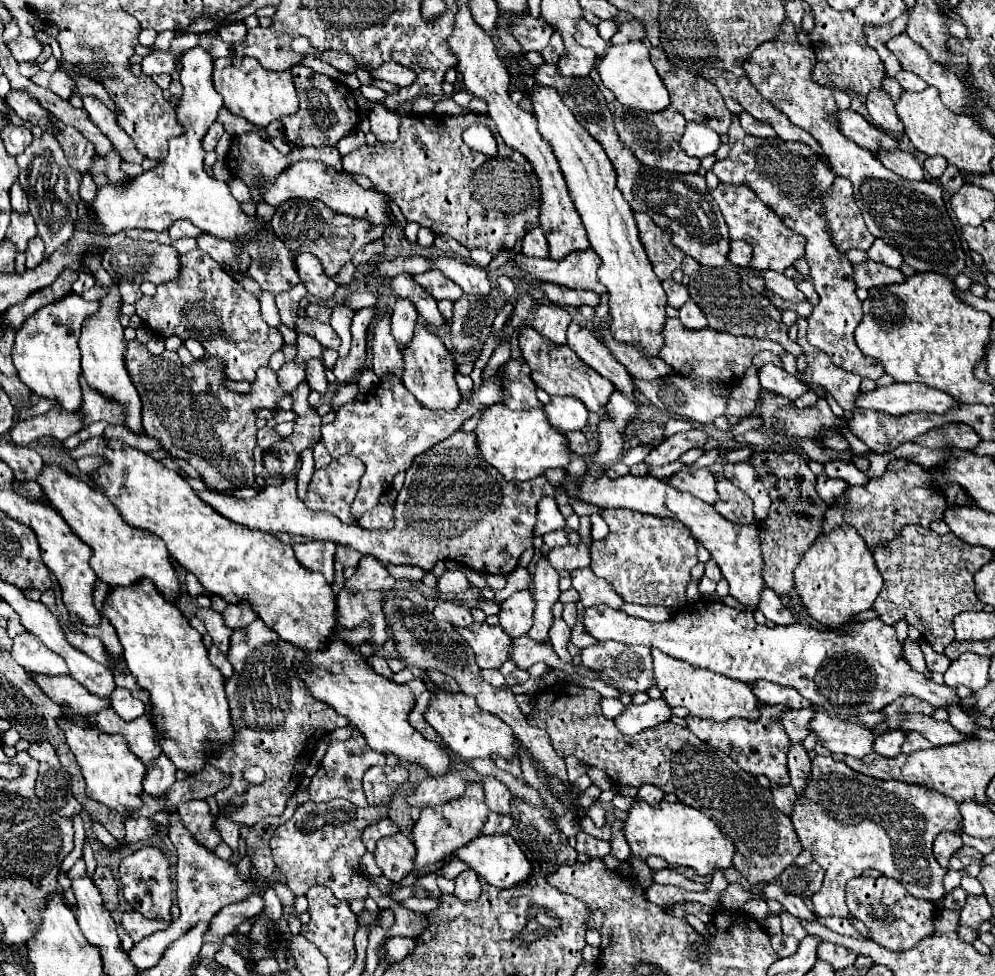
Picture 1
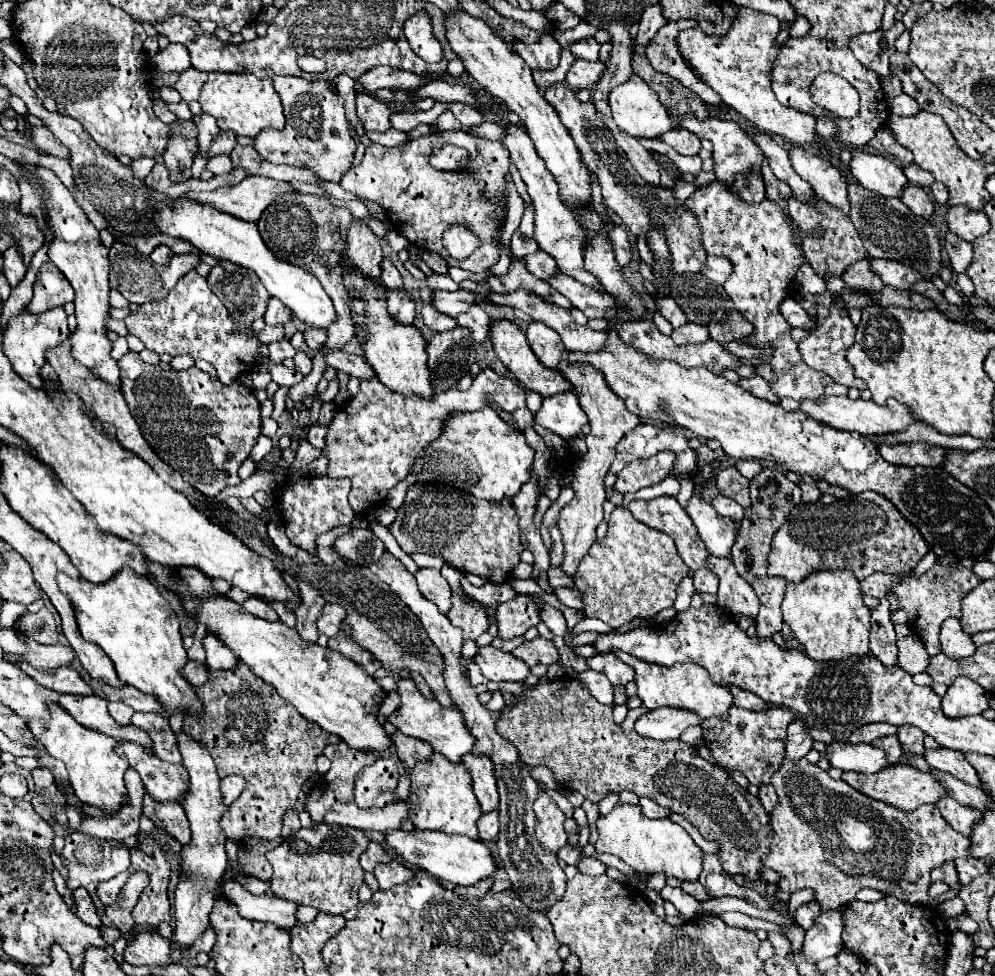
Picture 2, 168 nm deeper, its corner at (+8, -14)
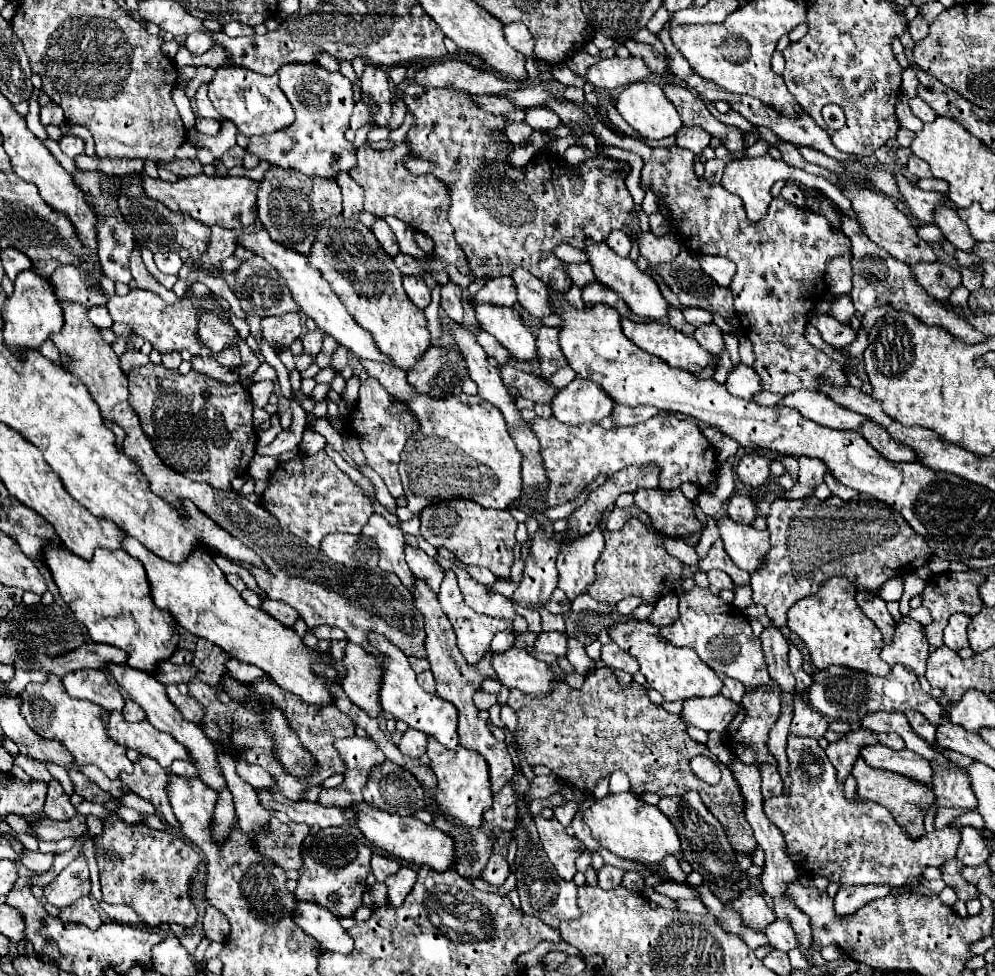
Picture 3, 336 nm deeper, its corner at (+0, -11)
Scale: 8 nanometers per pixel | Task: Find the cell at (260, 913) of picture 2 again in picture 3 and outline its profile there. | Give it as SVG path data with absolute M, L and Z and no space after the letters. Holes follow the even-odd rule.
M297 902L295 922L317 942L321 942L323 950L347 954L353 948L353 940L339 924L339 918L315 902Z

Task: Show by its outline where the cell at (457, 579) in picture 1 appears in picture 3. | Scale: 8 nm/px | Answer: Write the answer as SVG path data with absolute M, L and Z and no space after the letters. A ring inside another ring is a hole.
M405 544L405 556L407 556L407 564L411 568L411 572L417 578L423 578L433 592L439 592L439 584L443 580L443 570L435 564L433 558L429 558L423 550Z

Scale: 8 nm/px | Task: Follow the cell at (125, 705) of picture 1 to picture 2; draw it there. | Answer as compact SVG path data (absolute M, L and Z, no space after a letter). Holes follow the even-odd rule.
M109 703L109 715L111 715L119 725L129 725L133 713L135 713L135 711L131 711L131 707L127 707L125 703Z

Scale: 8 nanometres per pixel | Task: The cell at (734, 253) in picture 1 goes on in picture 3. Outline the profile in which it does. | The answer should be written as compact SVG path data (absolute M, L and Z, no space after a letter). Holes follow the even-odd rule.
M699 256L699 264L709 278L713 278L719 286L729 286L735 276L735 264L727 258L719 256Z

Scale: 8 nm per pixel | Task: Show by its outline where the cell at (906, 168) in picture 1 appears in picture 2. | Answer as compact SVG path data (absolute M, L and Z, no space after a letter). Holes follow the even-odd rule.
M905 185L903 191L901 191L901 201L917 215L923 215L923 217L931 217L933 215L933 203L931 203L931 197L921 189L921 187L915 187L915 185Z

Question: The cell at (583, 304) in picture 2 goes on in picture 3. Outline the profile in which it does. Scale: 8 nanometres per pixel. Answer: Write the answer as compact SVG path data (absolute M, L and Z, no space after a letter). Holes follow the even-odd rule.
M593 282L593 284L587 284L583 288L583 300L585 304L597 304L597 302L603 302L603 304L609 304L611 308L615 308L623 318L627 318L631 314L631 310L627 308L627 304L621 300L621 296L617 292L611 292L605 284L601 286L599 282Z

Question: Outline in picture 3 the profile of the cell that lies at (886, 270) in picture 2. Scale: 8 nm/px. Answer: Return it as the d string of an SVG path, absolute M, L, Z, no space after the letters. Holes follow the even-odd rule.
M919 262L919 264L911 264L911 272L917 276L919 284L937 300L947 300L947 296L957 288L961 286L961 272L947 266L947 264L939 264L939 262L933 262L933 264L925 264L925 262Z

